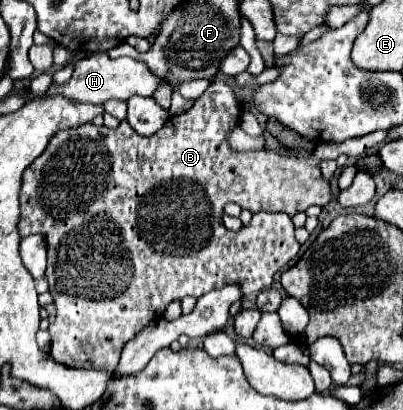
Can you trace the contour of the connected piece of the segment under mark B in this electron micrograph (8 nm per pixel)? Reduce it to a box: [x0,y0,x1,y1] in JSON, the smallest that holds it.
[19,80,387,372]

